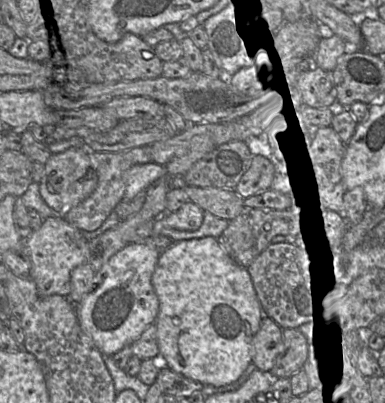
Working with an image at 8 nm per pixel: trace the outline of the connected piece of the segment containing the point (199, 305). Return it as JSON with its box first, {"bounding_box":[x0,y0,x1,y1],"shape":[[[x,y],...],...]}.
{"bounding_box":[151,236,264,387],"shape":[[[204,236],[173,242],[163,250],[151,280],[159,299],[155,321],[159,361],[203,385],[221,387],[235,382],[252,362],[253,337],[264,315],[247,267],[234,261],[217,238]]]}

